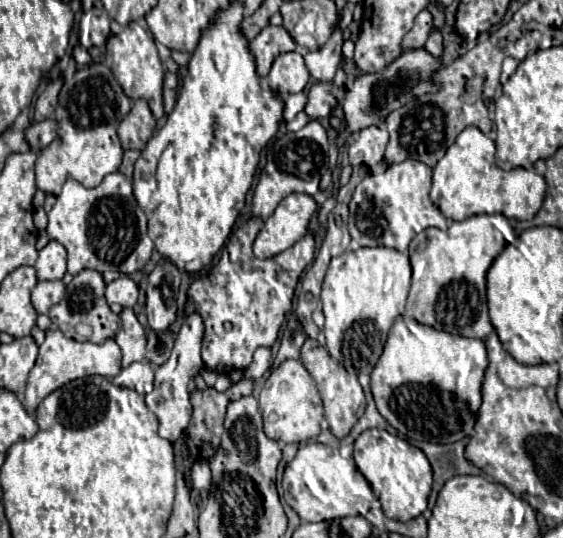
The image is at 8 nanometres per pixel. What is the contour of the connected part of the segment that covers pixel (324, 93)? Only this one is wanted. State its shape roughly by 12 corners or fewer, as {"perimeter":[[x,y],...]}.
{"perimeter":[[317,82],[304,110],[311,120],[328,117],[340,99],[333,82]]}

